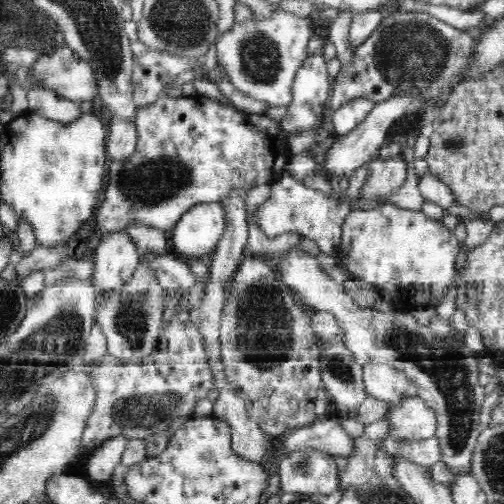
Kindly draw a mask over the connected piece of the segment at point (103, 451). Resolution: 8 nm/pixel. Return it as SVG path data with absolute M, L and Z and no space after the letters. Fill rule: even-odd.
M115 437L90 453L90 456L86 458L88 480L98 487L107 484L108 478L111 478L115 470L121 466L122 452L128 448L128 444L130 439Z

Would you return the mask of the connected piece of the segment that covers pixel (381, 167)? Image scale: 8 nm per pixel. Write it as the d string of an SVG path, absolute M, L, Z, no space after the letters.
M396 155L390 158L377 158L368 168L366 182L360 189L363 200L379 201L389 198L391 192L396 192L406 182L408 166L406 161Z

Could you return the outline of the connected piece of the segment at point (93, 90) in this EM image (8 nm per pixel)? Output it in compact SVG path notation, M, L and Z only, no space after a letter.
M68 46L60 47L50 56L42 54L30 68L30 87L46 87L77 103L98 99L95 71Z

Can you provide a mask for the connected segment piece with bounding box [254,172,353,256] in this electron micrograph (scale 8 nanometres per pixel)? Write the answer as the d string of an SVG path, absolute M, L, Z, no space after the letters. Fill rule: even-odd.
M285 172L271 184L271 194L268 201L254 213L254 221L258 223L268 238L274 238L283 232L298 232L300 235L316 242L316 246L324 254L335 255L340 244L340 228L352 211L353 202L342 202L341 192L335 189L332 195L308 188L301 180L295 179Z

